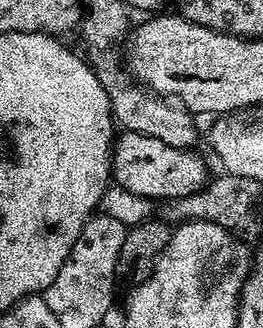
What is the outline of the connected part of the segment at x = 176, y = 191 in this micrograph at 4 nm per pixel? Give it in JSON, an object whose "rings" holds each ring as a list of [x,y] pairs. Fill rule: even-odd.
{"rings":[[[121,132],[112,147],[112,181],[134,195],[147,197],[156,203],[166,197],[175,199],[194,195],[210,180],[208,165],[196,152],[195,148],[170,147],[170,143],[150,139],[150,135]]]}

